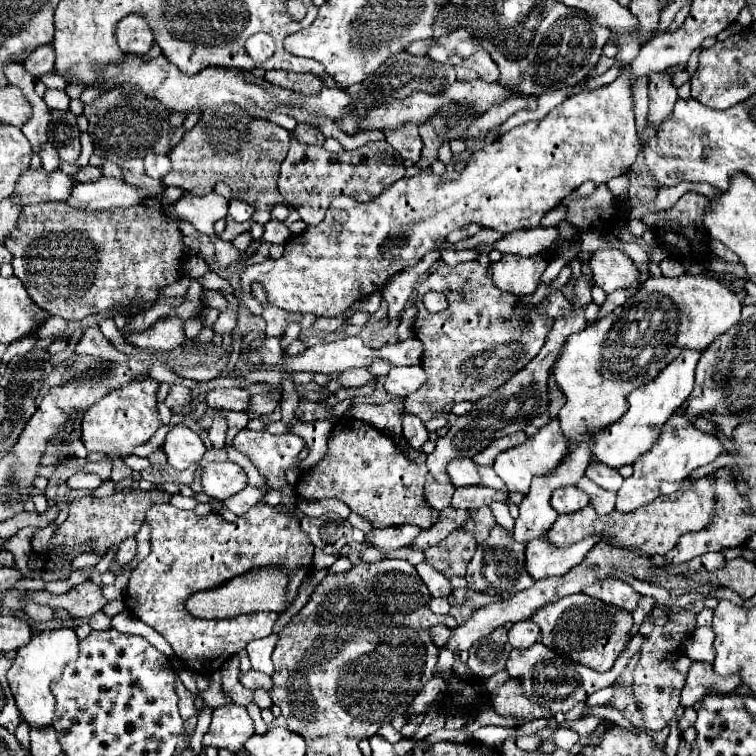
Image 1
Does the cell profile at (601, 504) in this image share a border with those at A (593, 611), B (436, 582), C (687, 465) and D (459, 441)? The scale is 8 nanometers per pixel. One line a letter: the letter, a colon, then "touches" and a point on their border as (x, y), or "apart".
A: apart
B: apart
C: touches (615, 501)
D: apart

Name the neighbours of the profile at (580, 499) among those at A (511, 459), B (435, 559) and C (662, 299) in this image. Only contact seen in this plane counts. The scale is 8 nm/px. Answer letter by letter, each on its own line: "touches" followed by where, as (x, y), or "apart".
A: apart
B: apart
C: touches (551, 496)

